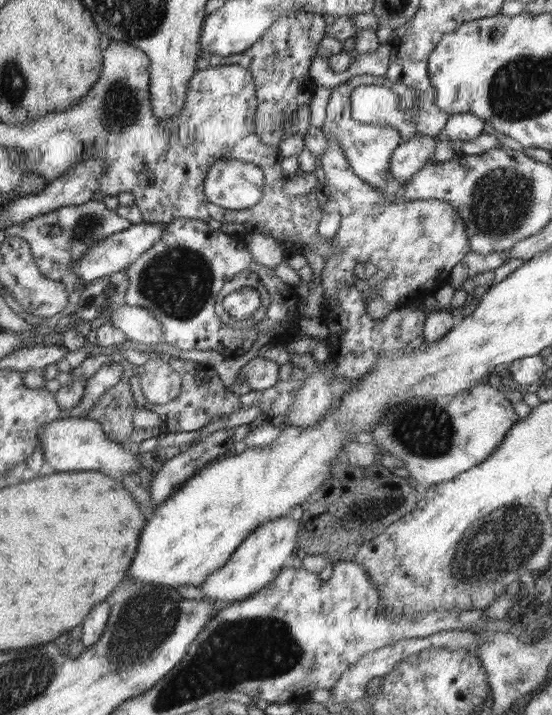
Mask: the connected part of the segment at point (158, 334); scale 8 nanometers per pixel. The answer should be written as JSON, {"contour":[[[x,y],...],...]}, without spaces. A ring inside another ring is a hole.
{"contour":[[[125,304],[113,310],[108,321],[119,328],[132,342],[154,346],[165,340],[161,322],[149,311],[136,306]]]}

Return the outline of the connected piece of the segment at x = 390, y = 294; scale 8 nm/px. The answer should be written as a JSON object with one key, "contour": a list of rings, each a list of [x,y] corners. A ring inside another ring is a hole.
{"contour":[[[326,133],[326,140],[328,148],[318,158],[325,172],[326,193],[334,198],[335,208],[342,217],[338,232],[331,239],[337,251],[324,258],[326,266],[321,275],[323,305],[331,304],[337,299],[341,284],[360,289],[363,294],[375,288],[377,295],[366,301],[365,307],[368,316],[374,320],[383,320],[391,311],[400,309],[417,298],[435,294],[442,284],[449,282],[451,271],[471,251],[465,222],[453,206],[441,200],[387,200],[382,191],[366,183],[353,171],[334,135]],[[363,262],[370,262],[375,266],[372,277],[368,279],[354,277],[355,266]]]}

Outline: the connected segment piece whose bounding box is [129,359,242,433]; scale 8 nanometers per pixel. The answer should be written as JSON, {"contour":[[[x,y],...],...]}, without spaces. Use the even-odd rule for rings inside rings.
{"contour":[[[178,359],[175,364],[176,370],[181,376],[181,391],[179,395],[172,400],[171,403],[166,404],[166,406],[151,404],[146,400],[142,392],[141,382],[138,382],[138,380],[140,380],[139,376],[133,374],[129,380],[136,409],[145,408],[150,412],[159,414],[161,422],[169,426],[169,432],[177,433],[201,430],[207,424],[210,424],[213,418],[232,414],[242,407],[242,404],[239,402],[238,394],[226,389],[222,381],[213,381],[212,378],[208,378],[210,365],[184,359]]]}

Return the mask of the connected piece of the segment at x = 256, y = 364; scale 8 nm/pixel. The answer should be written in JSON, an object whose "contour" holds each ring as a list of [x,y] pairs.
{"contour":[[[257,356],[239,370],[237,378],[246,380],[252,391],[261,391],[280,381],[279,368],[280,364]]]}

